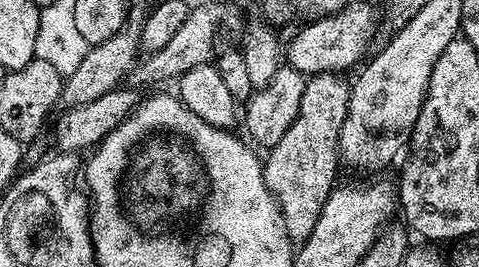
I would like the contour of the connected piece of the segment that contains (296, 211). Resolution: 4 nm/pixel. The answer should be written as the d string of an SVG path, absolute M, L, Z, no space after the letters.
M327 72L312 74L308 78L297 119L285 131L277 147L268 150L263 161L266 186L278 199L287 234L295 243L301 243L313 231L337 179L340 133L348 113L350 93L350 82L341 77L344 76Z

